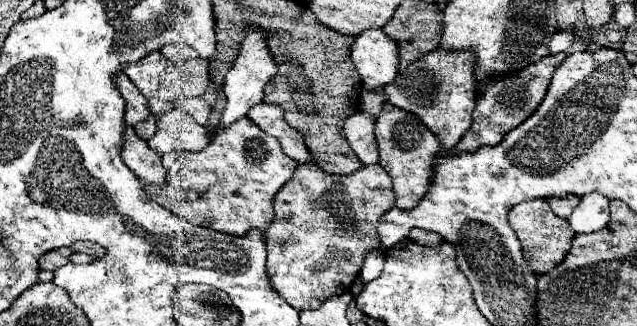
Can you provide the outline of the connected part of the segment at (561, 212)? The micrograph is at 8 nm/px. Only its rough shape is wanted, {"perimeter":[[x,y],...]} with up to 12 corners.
{"perimeter":[[575,195],[549,199],[553,213],[567,219],[579,203]]}

